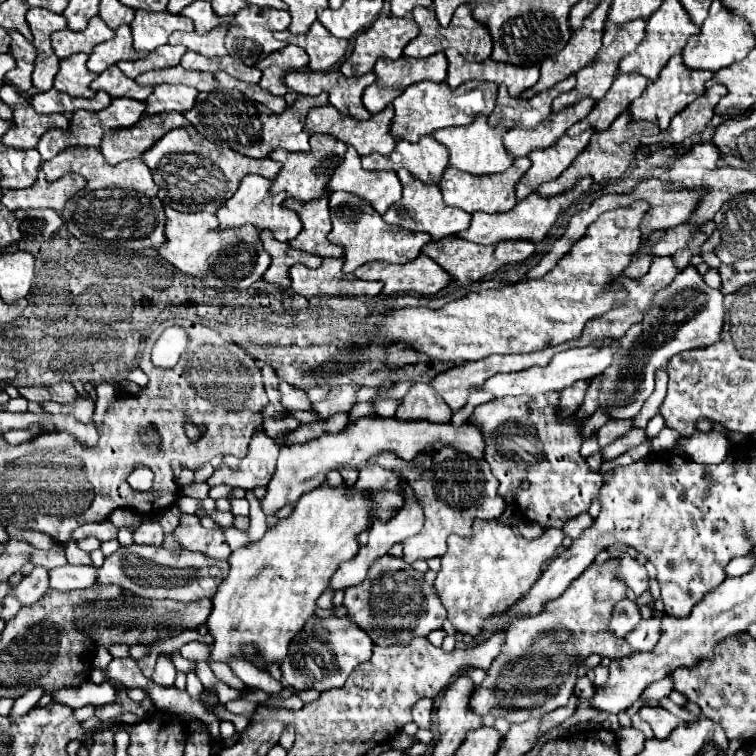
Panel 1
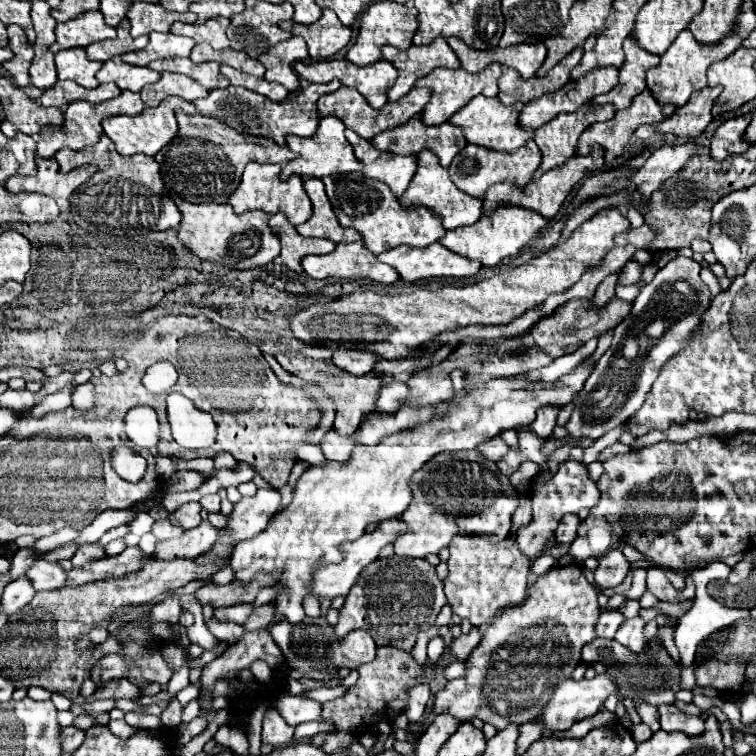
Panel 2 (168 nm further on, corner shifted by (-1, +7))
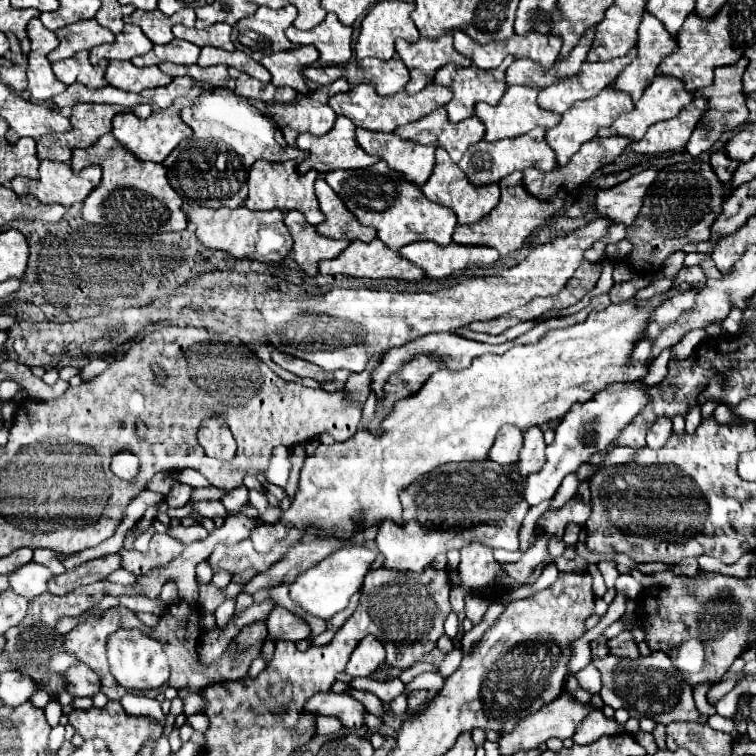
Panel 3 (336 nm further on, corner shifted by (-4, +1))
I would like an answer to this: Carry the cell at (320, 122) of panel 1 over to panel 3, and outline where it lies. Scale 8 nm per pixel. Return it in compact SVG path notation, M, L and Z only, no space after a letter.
M357 85L347 93L337 93L329 99L329 107L337 113L337 115L349 115L349 119L355 123L355 127L363 127L363 129L371 129L377 133L391 133L401 125L413 123L421 117L425 117L427 113L447 105L447 101L451 99L451 91L449 89L441 89L439 85L427 85L427 89L415 93L415 95L407 95L405 91L397 93L395 97L379 97L375 93L373 85Z

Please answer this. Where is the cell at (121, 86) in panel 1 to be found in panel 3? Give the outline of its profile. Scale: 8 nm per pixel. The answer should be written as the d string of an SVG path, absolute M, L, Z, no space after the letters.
M109 61L105 79L111 87L129 93L141 93L145 89L165 87L171 81L171 77L161 73L159 67L135 67L129 61Z

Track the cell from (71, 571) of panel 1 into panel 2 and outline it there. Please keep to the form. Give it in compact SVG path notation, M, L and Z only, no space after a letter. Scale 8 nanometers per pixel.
M42 559L34 561L26 575L32 579L32 587L36 587L36 591L52 591L64 587L66 581L66 571L58 563L46 563Z

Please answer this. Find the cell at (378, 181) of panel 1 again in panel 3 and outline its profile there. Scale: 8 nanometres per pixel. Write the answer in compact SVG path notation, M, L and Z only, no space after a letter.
M357 129L357 143L365 153L387 161L391 169L417 187L429 179L435 165L435 147L411 145L409 141L399 141L393 133L371 133L367 129Z

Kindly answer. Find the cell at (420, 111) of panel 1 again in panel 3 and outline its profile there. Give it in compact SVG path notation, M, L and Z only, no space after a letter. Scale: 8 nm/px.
M507 57L497 69L489 69L489 71L483 71L483 69L475 69L475 65L471 67L459 67L459 65L445 65L443 69L439 69L439 73L435 73L435 79L433 83L435 85L443 85L443 87L449 87L453 91L453 99L445 105L447 109L447 115L449 115L449 121L451 123L459 123L459 121L465 121L467 117L471 117L471 109L475 107L477 101L485 101L489 105L497 105L501 95L505 93L507 85L505 85L505 71L507 67L515 61L515 57Z

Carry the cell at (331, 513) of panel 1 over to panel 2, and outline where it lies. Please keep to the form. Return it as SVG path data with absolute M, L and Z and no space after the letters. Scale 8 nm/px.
M584 359L572 373L552 383L534 381L522 373L520 377L488 379L472 389L468 389L466 373L454 369L450 379L456 395L452 401L446 401L448 411L444 415L434 415L428 423L384 437L378 445L356 445L350 459L344 463L324 461L322 465L310 465L294 487L292 503L272 517L272 523L268 523L262 533L234 547L230 567L236 571L236 579L248 583L258 571L282 571L280 583L286 587L274 601L276 615L284 615L290 623L300 623L306 617L302 599L310 595L308 585L312 571L326 563L340 563L342 553L338 547L364 535L368 525L400 517L412 501L408 481L426 461L442 451L476 449L502 431L526 427L536 419L538 407L568 405L572 397L582 391L592 369L594 365Z

